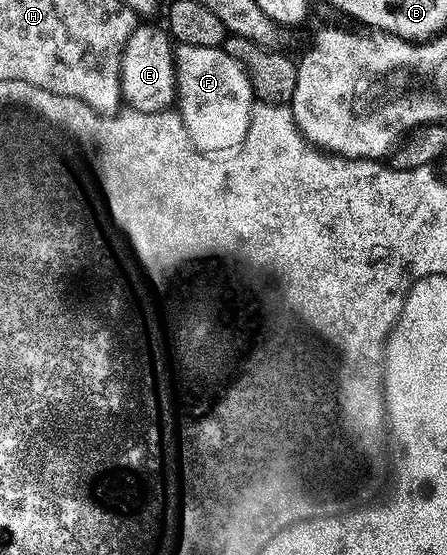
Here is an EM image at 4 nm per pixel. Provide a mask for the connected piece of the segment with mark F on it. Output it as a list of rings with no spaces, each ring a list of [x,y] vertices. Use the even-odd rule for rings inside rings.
[[[178,44],[174,50],[176,104],[190,141],[207,154],[229,154],[241,149],[250,129],[250,113],[256,107],[254,88],[246,65],[225,47]]]

